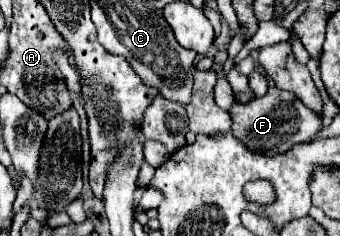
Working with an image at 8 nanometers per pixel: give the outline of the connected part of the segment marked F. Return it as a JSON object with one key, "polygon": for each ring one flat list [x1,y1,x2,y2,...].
{"polygon":[[276,85,268,89,264,97,252,99,252,103,236,105,230,109,232,115,232,133,238,141,242,141,248,149,264,155,276,155,290,149,294,143,314,139,322,129,322,117,310,111,298,97,288,95,288,91,278,89]]}

